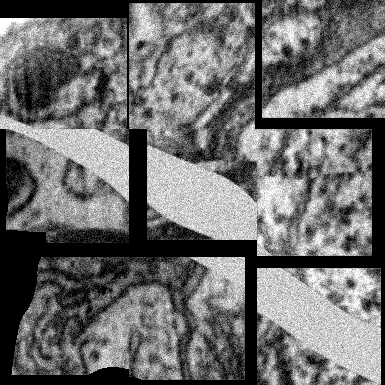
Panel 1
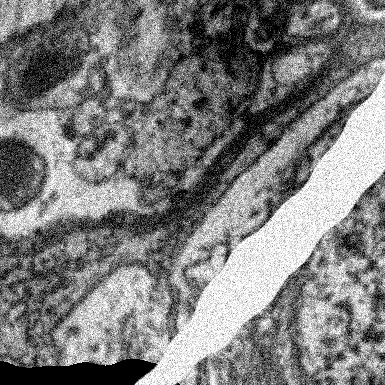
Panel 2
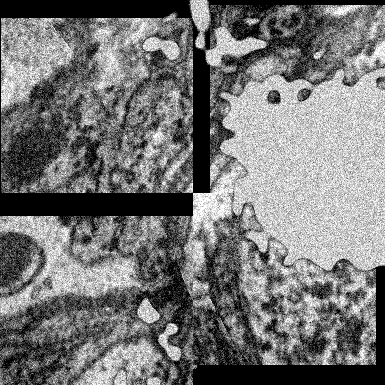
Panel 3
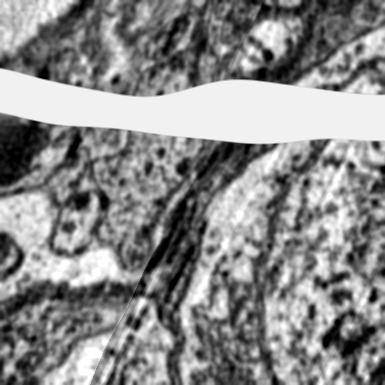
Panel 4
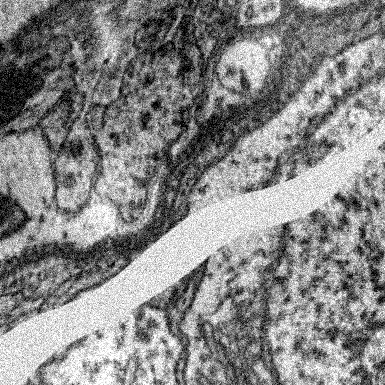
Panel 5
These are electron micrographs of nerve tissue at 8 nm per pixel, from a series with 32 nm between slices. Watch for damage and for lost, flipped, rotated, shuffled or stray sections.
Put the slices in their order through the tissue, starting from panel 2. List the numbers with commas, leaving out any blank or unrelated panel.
2, 3, 1, 4, 5

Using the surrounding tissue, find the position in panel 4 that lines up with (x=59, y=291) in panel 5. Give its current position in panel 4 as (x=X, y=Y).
(x=55, y=333)

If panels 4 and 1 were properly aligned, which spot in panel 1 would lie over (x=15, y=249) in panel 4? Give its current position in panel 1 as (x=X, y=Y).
(x=29, y=180)

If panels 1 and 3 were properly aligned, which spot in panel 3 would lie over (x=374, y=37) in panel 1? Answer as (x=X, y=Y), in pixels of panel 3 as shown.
(x=356, y=53)

